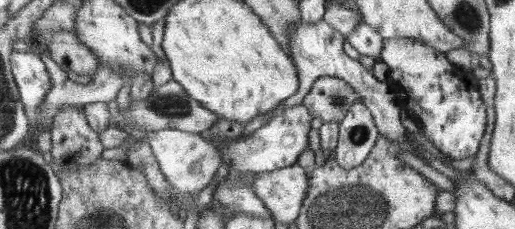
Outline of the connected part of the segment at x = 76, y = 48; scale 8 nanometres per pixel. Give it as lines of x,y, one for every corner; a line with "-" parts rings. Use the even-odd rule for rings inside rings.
54,32
46,48
51,53
52,59
65,72
90,74
100,67
96,54
80,40
77,33

